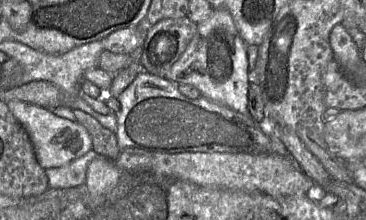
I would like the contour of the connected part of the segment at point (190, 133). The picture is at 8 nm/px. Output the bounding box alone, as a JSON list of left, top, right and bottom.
[115,72,289,156]

